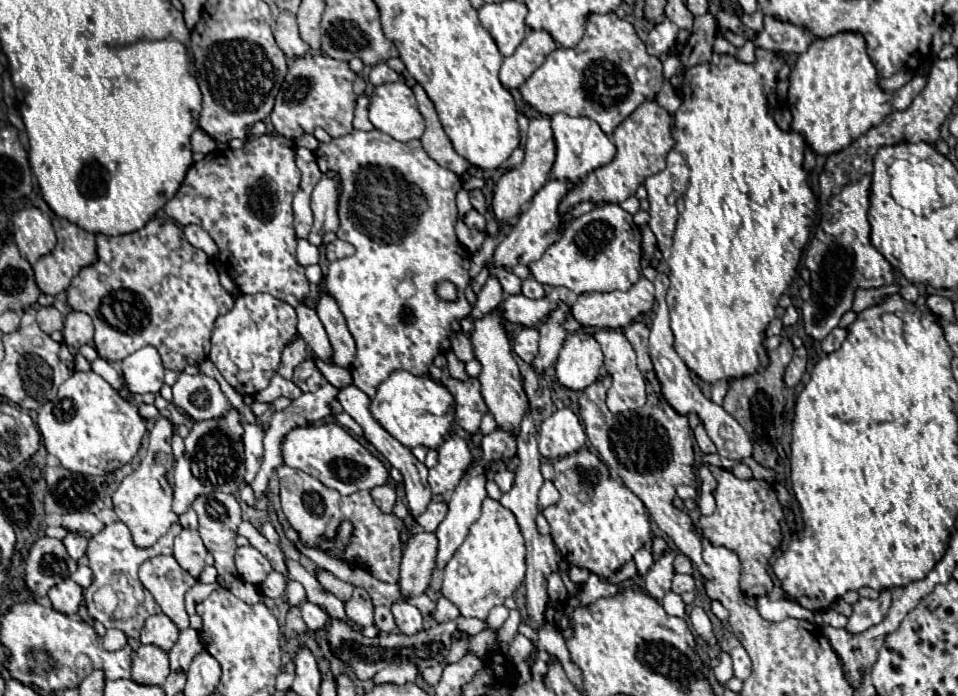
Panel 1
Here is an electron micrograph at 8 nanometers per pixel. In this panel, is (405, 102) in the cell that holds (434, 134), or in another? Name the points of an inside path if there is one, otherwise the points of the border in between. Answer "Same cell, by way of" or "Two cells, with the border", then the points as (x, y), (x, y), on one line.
Two cells, with the border (412, 86), (413, 92), (416, 96), (419, 112), (421, 113), (421, 116), (423, 116), (426, 126), (425, 131), (423, 132), (423, 135), (420, 139)

